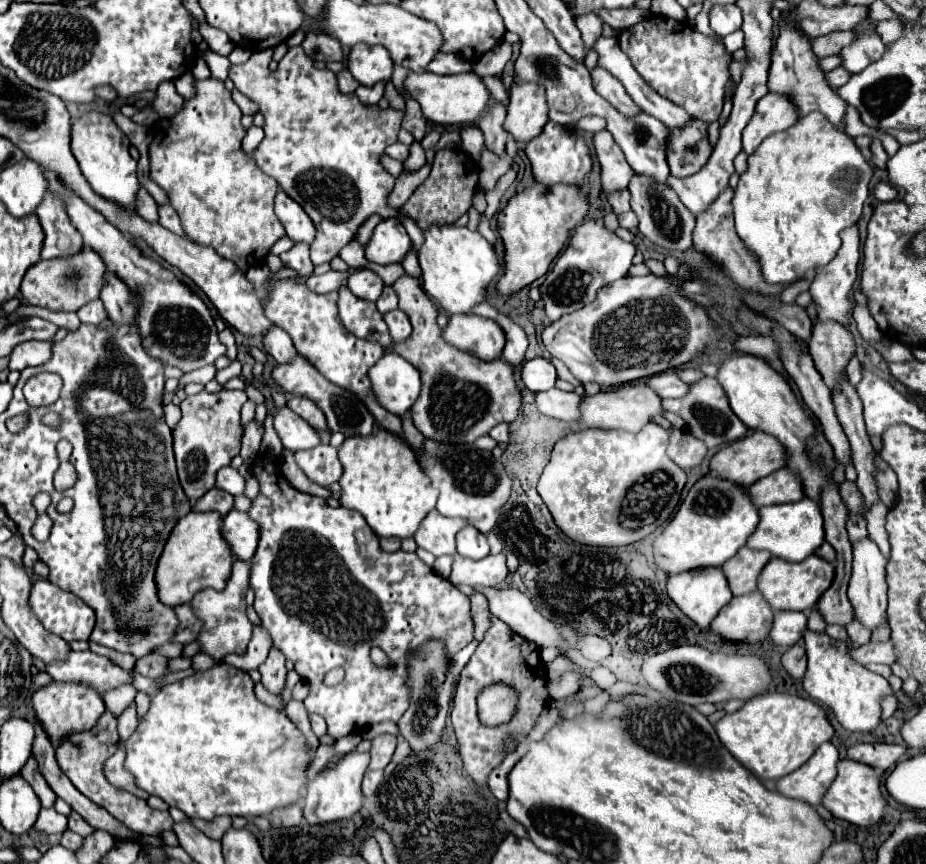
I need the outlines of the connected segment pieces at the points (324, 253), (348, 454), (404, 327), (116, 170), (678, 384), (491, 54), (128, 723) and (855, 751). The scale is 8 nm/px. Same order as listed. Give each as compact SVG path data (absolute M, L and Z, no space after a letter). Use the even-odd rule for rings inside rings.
M301 46L289 48L287 54L283 56L283 60L279 62L279 68L277 68L275 72L271 72L271 70L267 68L269 62L271 62L271 50L265 50L265 52L253 52L251 58L249 58L245 64L231 66L231 68L229 68L229 78L233 80L235 88L237 88L241 94L245 94L247 98L251 98L251 100L259 106L259 112L265 116L265 126L263 126L265 138L263 138L263 142L261 142L261 144L257 146L257 150L255 150L255 162L257 162L257 166L259 166L265 174L269 174L271 178L275 178L275 180L279 182L279 186L281 186L297 204L301 204L301 208L303 208L303 210L309 214L309 218L313 220L313 224L315 224L315 228L317 228L317 236L315 236L315 240L313 240L313 244L311 244L311 260L313 260L313 264L331 262L335 256L339 256L339 250L341 250L347 242L351 242L351 240L355 238L359 226L361 226L371 214L379 214L379 216L383 216L383 218L395 218L395 214L397 214L397 210L393 210L393 208L387 206L387 196L389 196L389 192L393 190L395 178L383 168L381 156L385 154L385 148L387 148L387 146L399 142L399 130L401 130L401 122L403 122L405 112L395 110L395 108L381 110L379 106L365 106L365 104L361 104L361 100L359 100L355 94L341 94L341 92L337 90L337 78L335 78L335 74L333 74L331 70L327 70L327 68L325 68L325 70L315 68L315 62L303 52Z
M375 428L373 436L347 438L339 448L339 460L343 464L339 504L361 512L379 538L413 538L425 516L435 508L439 492L421 474L411 448L401 444L397 436Z
M401 310L389 312L389 316L385 316L385 322L391 330L393 344L401 344L411 336L411 324L409 324L409 318L405 316L405 312L401 312Z
M89 112L71 126L71 148L89 186L101 198L115 202L125 212L137 210L137 194L141 182L137 178L137 162L129 154L129 138L117 128L109 114Z
M673 370L647 378L645 386L651 388L653 392L657 392L659 398L681 398L689 390L689 386L685 382L681 382Z
M501 42L501 44L497 44L497 48L489 50L485 56L481 56L481 60L477 60L473 64L473 72L479 74L481 78L487 76L487 74L499 76L509 58L511 58L511 44L509 42Z
M131 702L117 720L119 720L119 736L121 736L121 740L127 740L133 734L133 730L137 728L137 724L139 724L135 702Z
M861 742L847 750L847 758L887 772L897 766L897 762L903 758L905 750L907 748L899 746L899 744L869 744L869 742L865 744L865 742Z

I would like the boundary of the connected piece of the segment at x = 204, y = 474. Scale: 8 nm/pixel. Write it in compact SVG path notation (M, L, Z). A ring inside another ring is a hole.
M203 390L195 396L187 396L181 402L183 418L173 428L173 448L179 480L189 498L199 500L205 492L209 492L215 486L217 470L231 464L231 458L239 454L243 436L239 412L245 402L247 394L241 390L221 390L215 394Z

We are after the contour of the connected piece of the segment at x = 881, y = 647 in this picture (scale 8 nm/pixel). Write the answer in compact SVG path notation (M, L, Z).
M891 642L887 644L865 644L865 646L859 646L859 648L853 648L849 644L849 654L855 662L867 666L871 662L881 662L881 664L893 664L895 662L895 652L893 652L893 646Z

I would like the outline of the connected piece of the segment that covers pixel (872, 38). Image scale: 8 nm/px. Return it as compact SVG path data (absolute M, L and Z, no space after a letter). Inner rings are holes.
M861 20L861 24L857 24L853 28L855 32L855 40L845 46L839 56L843 58L841 66L849 72L849 74L857 74L861 70L865 70L873 60L879 60L885 52L885 44L881 40L881 36L877 32L873 32L869 28L871 20Z

